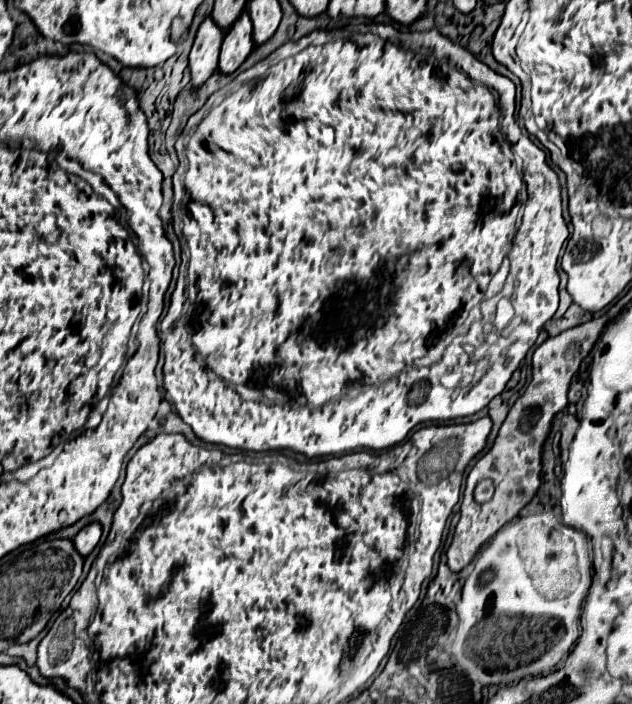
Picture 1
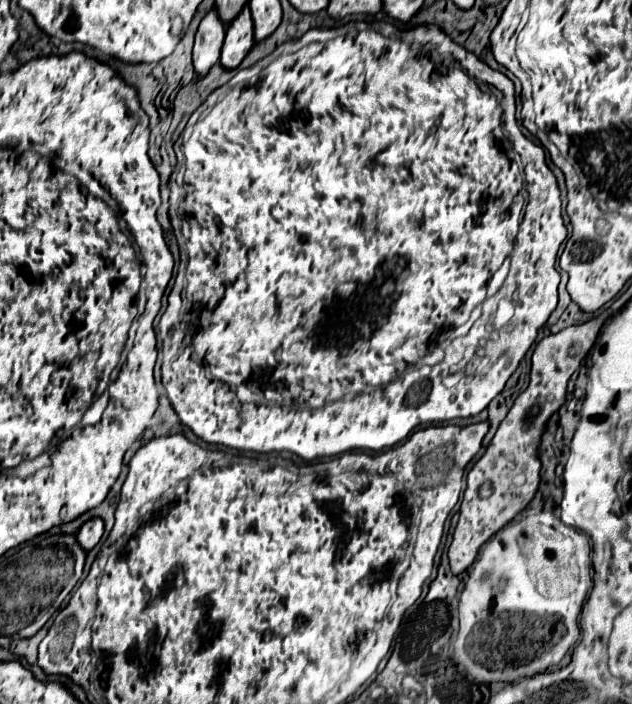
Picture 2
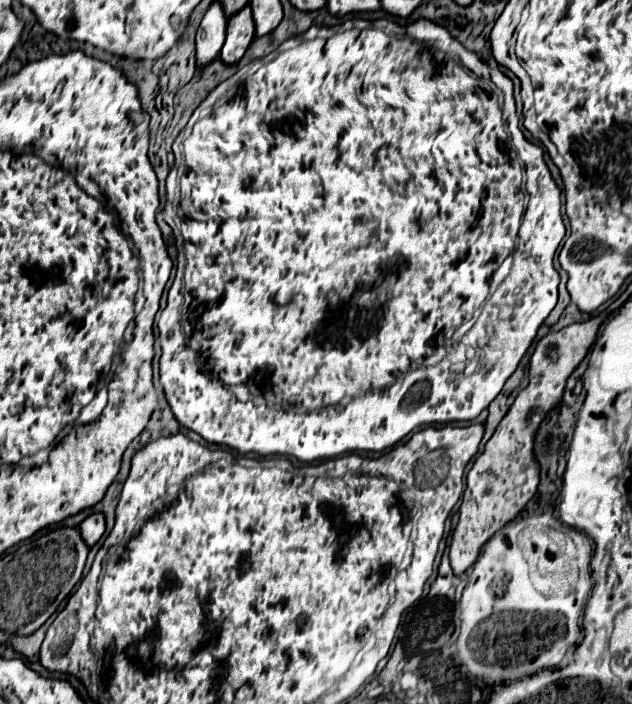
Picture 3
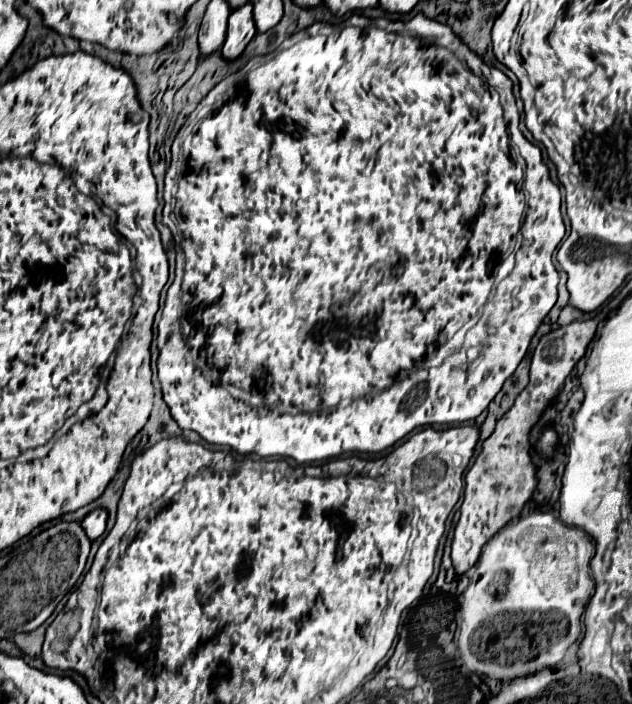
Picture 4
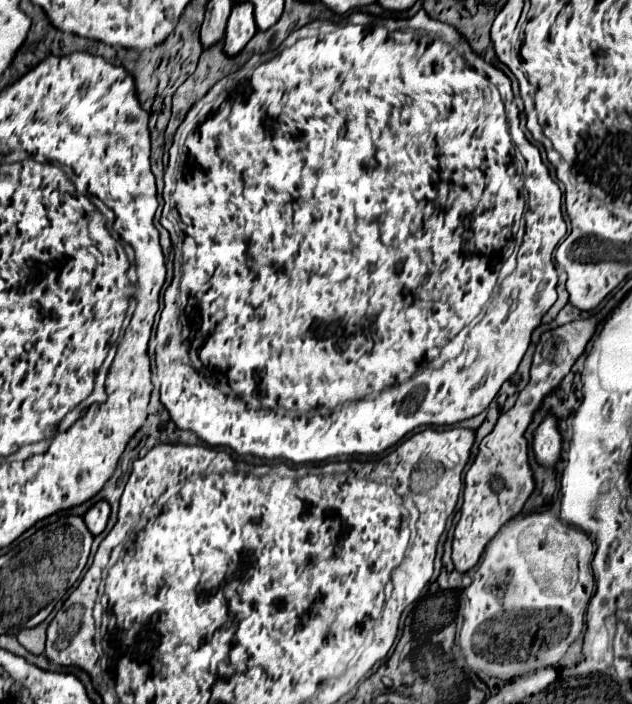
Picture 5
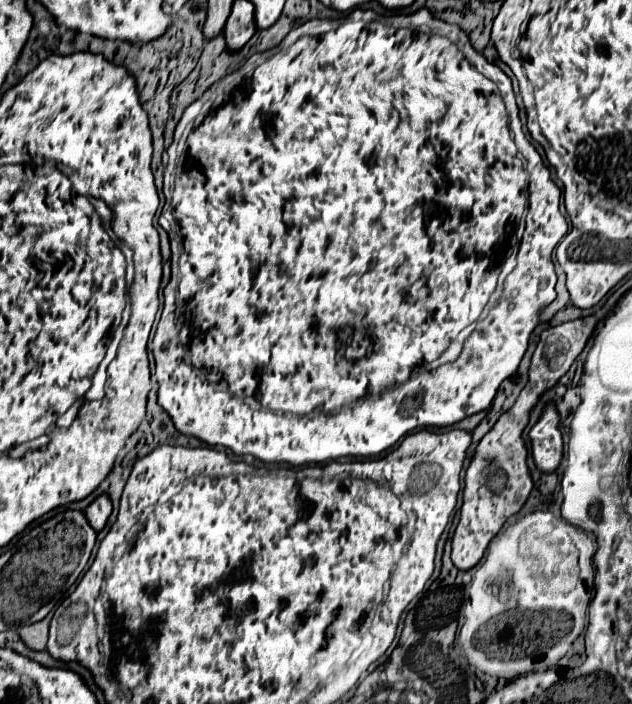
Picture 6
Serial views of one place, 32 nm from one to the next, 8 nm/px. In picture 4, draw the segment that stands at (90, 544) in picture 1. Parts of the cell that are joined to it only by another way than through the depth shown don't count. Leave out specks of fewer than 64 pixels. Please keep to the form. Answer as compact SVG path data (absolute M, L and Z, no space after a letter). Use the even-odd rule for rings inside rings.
M104 506L94 508L94 510L82 520L84 530L88 532L88 536L92 536L92 540L96 540L96 538L104 532L104 528L106 528L106 520L108 520L108 510L106 510Z

